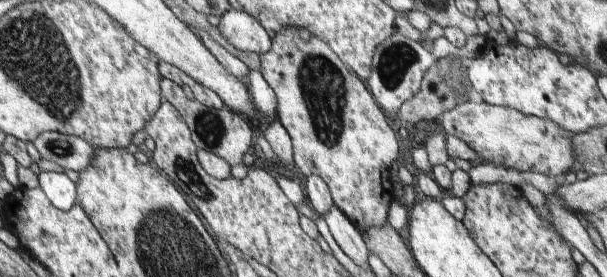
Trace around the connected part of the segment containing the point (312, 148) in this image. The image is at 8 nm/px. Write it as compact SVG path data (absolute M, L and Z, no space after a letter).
M298 27L282 29L272 36L272 49L260 55L260 72L276 93L276 113L290 135L295 166L304 176L318 175L329 186L333 204L361 233L372 227L383 227L387 223L390 203L394 200L388 170L400 154L398 138L364 82L356 74L352 78L350 70L324 40L311 34L311 40L305 42L298 31Z

